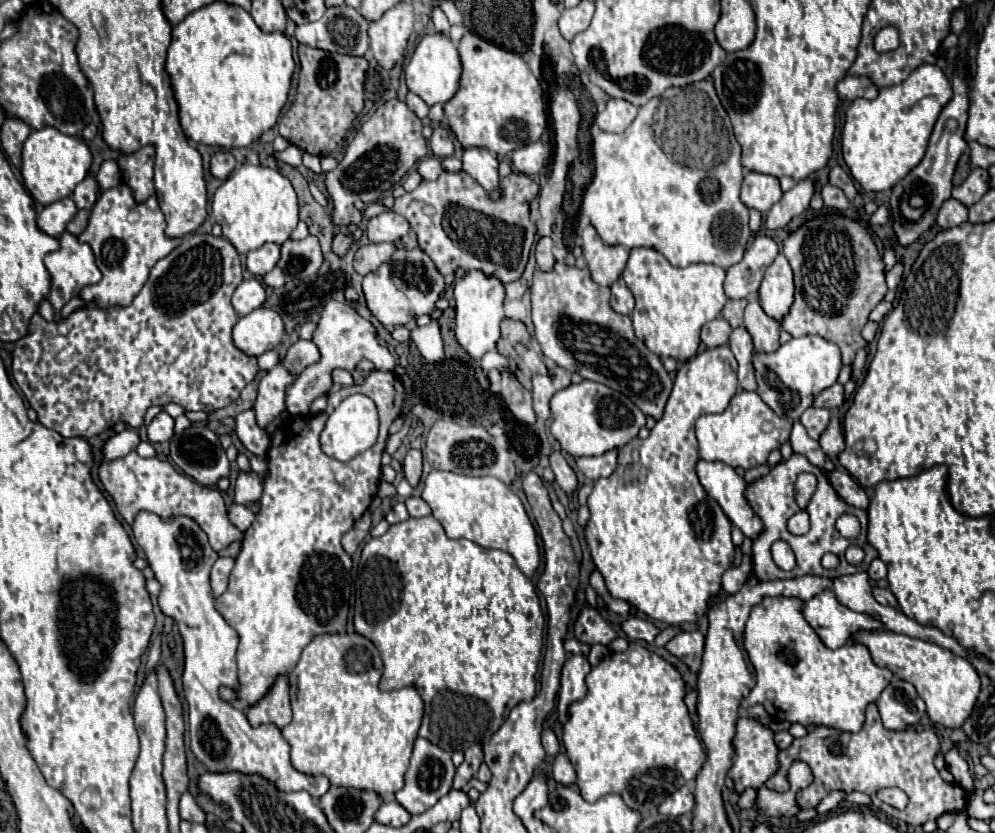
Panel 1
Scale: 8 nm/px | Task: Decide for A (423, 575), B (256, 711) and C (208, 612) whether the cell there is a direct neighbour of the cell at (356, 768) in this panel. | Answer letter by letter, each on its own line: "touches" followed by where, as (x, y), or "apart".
A: touches (398, 688)
B: touches (290, 707)
C: touches (297, 769)

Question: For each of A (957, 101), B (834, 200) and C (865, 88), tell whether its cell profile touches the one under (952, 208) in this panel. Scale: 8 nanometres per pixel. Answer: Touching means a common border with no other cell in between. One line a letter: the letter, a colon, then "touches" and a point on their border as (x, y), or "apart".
A: touches (940, 208)
B: apart
C: apart

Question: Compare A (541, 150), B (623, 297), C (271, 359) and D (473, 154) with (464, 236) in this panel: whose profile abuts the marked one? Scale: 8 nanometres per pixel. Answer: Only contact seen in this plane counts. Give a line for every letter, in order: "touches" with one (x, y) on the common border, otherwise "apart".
A: touches (523, 173)
B: apart
C: apart
D: touches (482, 185)

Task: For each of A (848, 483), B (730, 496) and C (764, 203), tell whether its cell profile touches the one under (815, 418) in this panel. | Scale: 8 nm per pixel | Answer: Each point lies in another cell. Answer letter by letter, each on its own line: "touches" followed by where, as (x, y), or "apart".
A: apart
B: apart
C: apart

